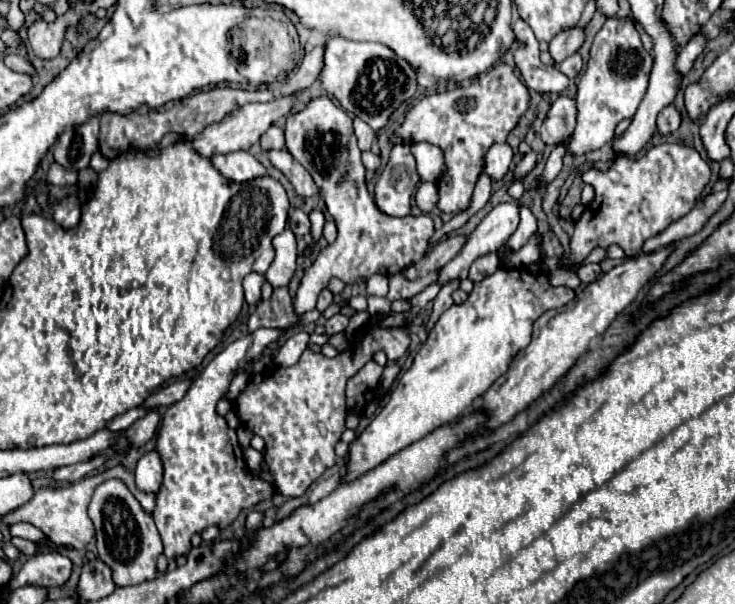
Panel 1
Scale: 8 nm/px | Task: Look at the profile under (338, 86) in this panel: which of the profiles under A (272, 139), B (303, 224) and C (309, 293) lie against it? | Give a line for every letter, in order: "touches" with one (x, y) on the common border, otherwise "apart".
A: apart
B: apart
C: touches (343, 108)

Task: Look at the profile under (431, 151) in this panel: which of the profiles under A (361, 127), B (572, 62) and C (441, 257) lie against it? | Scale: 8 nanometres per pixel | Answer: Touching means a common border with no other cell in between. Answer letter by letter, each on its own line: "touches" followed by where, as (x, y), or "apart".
A: apart
B: apart
C: apart

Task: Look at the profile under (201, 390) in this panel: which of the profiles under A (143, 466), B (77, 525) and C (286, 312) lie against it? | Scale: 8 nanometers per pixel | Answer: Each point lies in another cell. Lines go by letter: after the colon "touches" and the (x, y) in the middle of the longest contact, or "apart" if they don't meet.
A: touches (163, 468)
B: touches (155, 502)
C: touches (268, 328)

